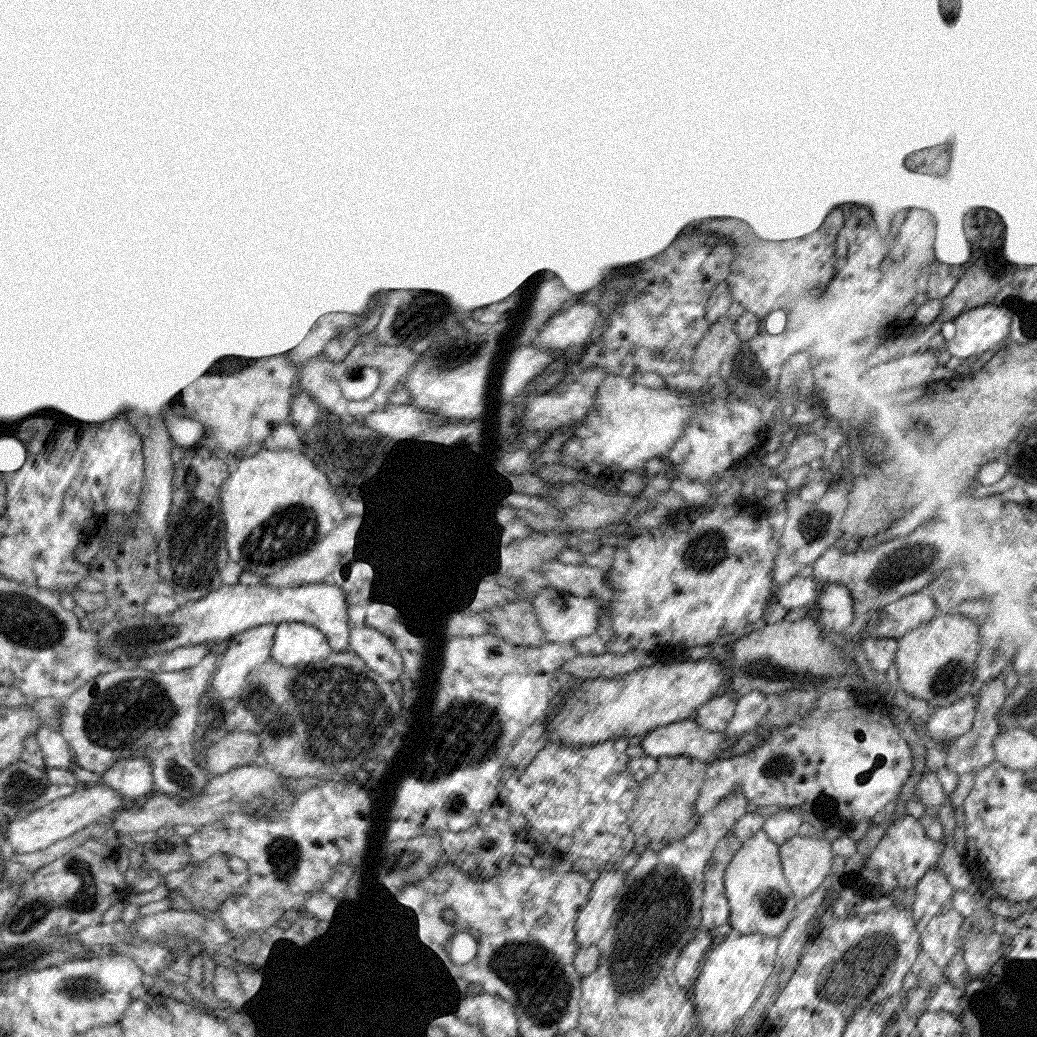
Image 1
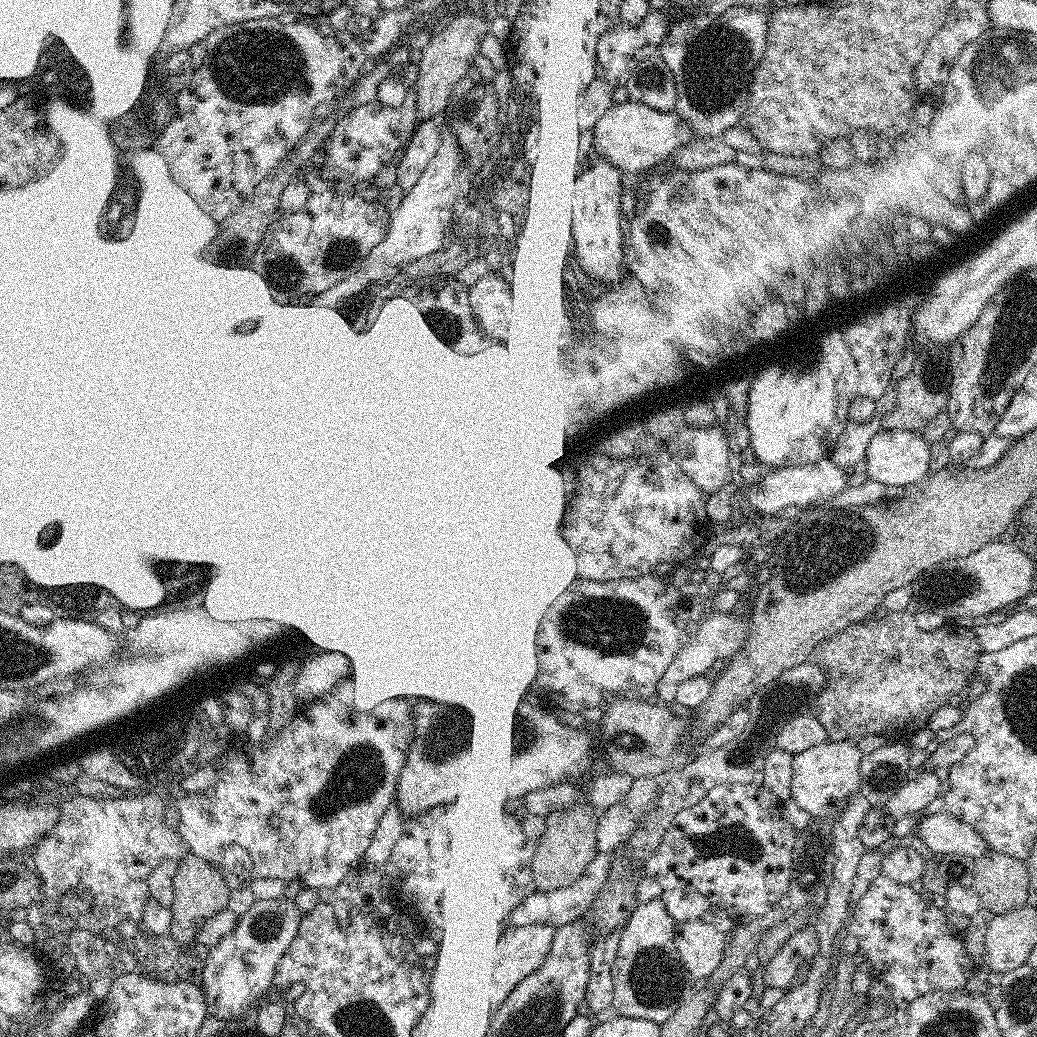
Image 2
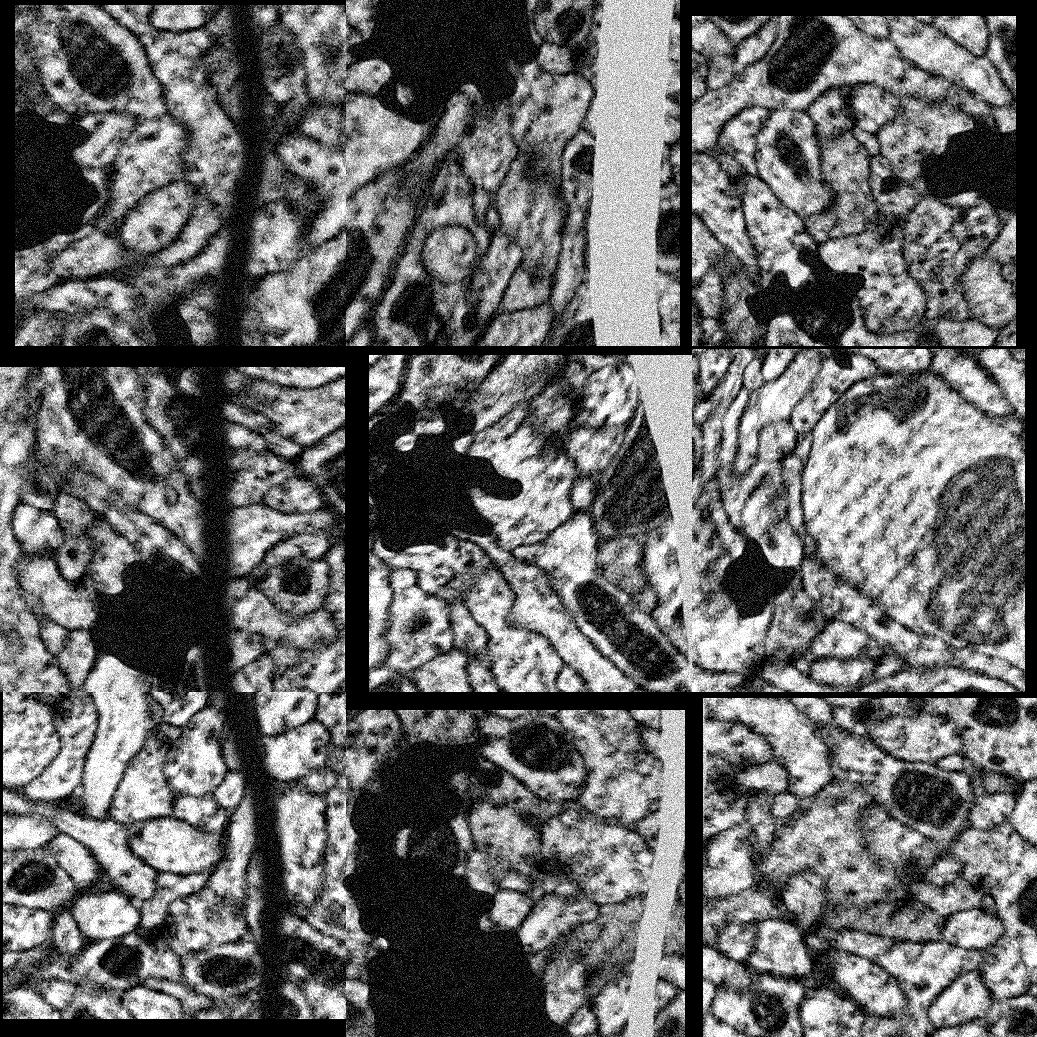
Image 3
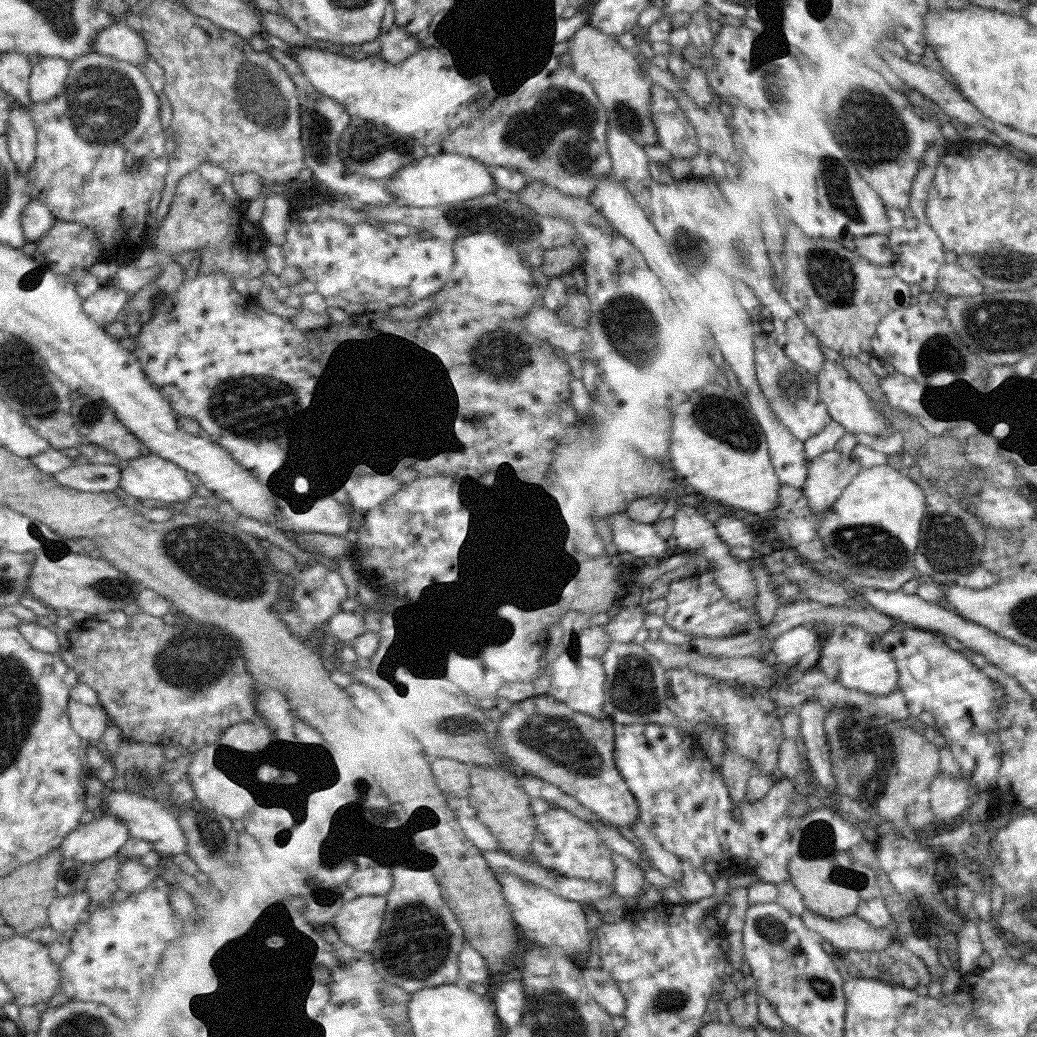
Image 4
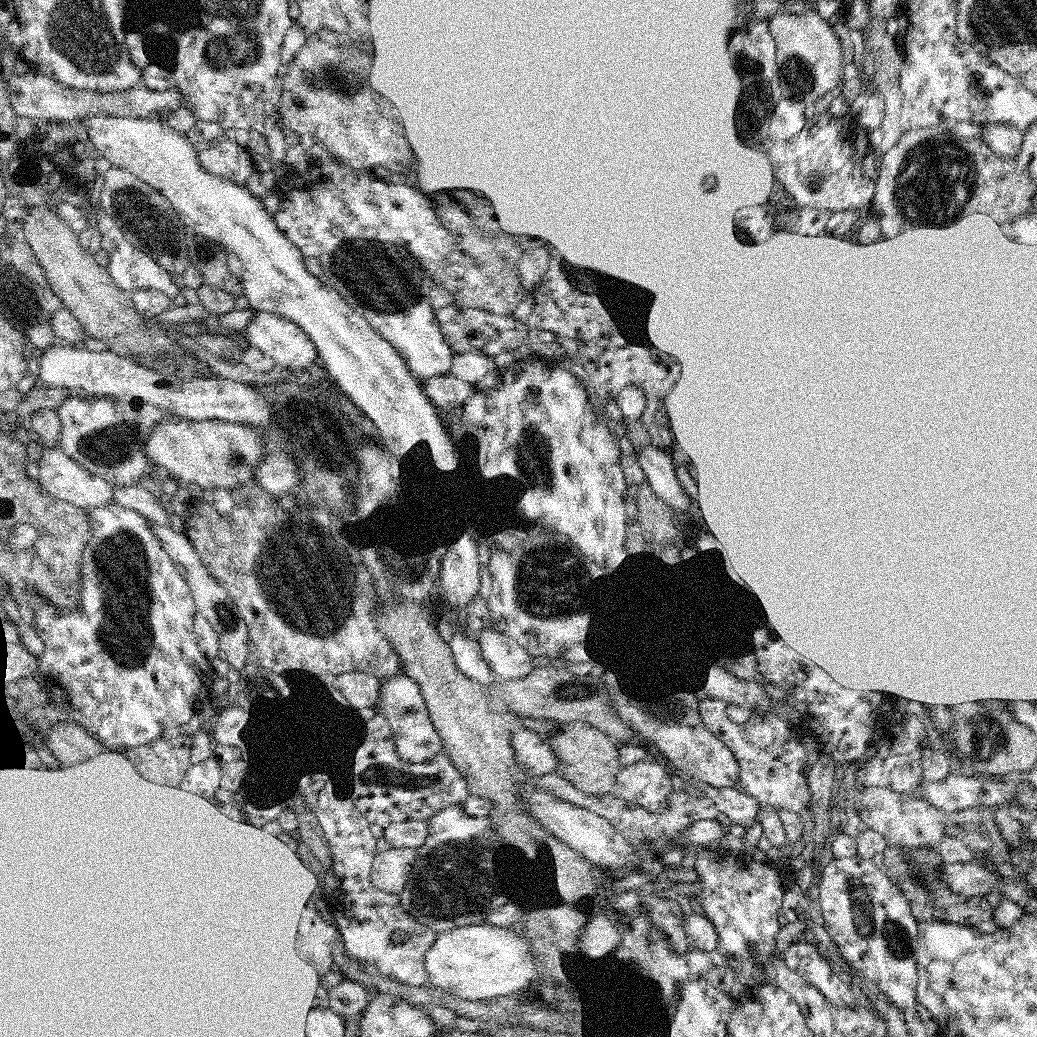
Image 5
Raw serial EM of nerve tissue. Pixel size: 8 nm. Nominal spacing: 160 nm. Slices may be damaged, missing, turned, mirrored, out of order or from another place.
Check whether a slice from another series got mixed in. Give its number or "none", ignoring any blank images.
3

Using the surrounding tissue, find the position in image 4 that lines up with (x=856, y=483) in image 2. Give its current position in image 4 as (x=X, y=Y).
(x=183, y=500)

